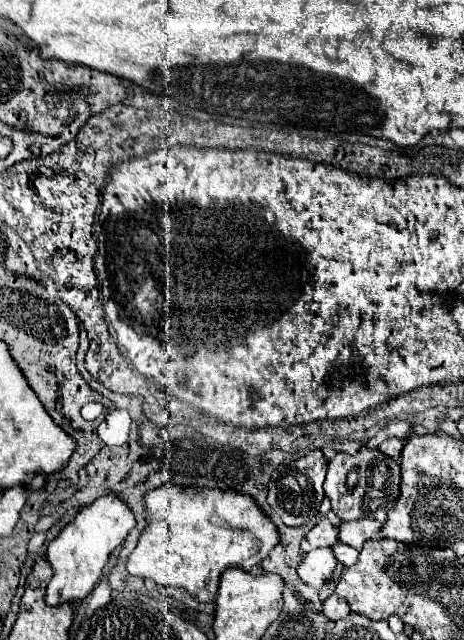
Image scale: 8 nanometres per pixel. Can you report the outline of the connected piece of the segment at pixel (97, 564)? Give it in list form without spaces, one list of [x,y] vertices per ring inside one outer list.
[[[105,495],[89,507],[81,509],[77,517],[67,523],[47,547],[47,559],[53,567],[53,579],[47,585],[45,603],[49,607],[59,607],[63,603],[73,605],[85,599],[95,589],[111,551],[123,543],[133,527],[135,517],[131,509],[115,495]]]

